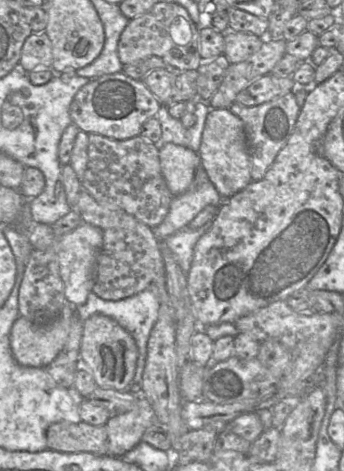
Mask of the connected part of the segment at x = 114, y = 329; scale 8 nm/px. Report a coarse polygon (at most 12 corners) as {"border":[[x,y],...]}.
{"border":[[116,320],[84,321],[81,368],[127,391],[138,348]]}

